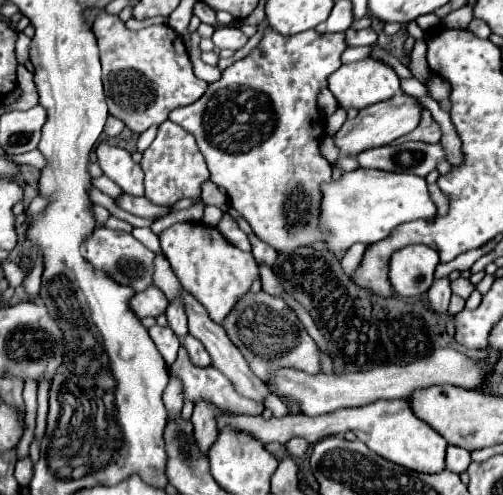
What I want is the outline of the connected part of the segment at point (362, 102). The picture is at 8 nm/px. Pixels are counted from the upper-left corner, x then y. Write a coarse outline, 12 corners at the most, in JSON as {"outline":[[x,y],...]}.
{"outline":[[379,58],[343,64],[329,90],[343,108],[367,108],[401,92]]}

